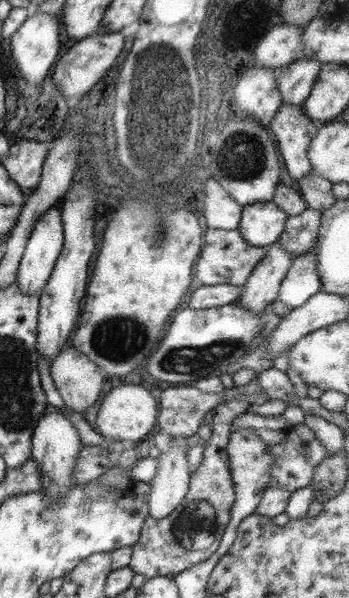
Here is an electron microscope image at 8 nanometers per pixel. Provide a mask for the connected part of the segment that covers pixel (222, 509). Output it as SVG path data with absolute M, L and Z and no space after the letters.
M244 399L224 400L215 407L210 425L211 434L204 446L203 458L189 478L188 492L183 502L163 519L146 517L140 529L140 538L131 548L131 559L127 567L132 573L143 575L146 580L154 576L174 577L216 551L235 498L226 455L228 435L231 433L230 421L248 411L248 408L250 403Z

